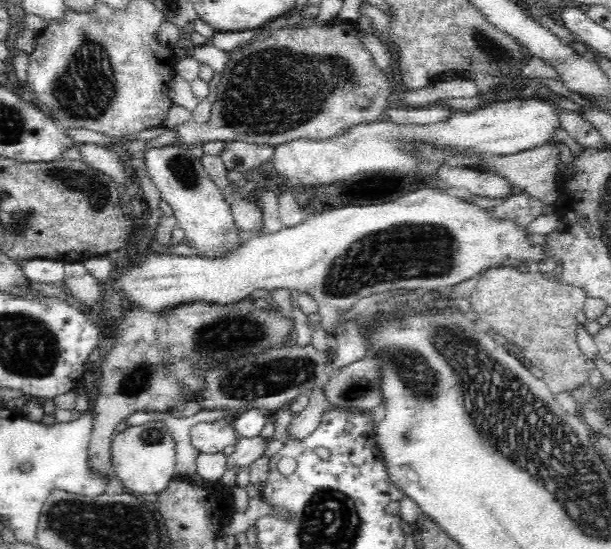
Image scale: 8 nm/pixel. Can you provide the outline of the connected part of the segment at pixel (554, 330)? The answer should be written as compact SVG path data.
M507 265L484 271L477 282L475 295L470 297L469 303L475 315L487 323L487 327L496 335L504 337L506 343L515 343L523 352L525 359L543 371L542 380L557 399L559 393L569 392L579 387L583 381L588 381L589 372L594 367L592 359L581 352L575 333L579 327L575 313L583 309L586 299L586 292L582 288L570 286L563 281L551 281L544 277L542 272L532 273L523 267Z

